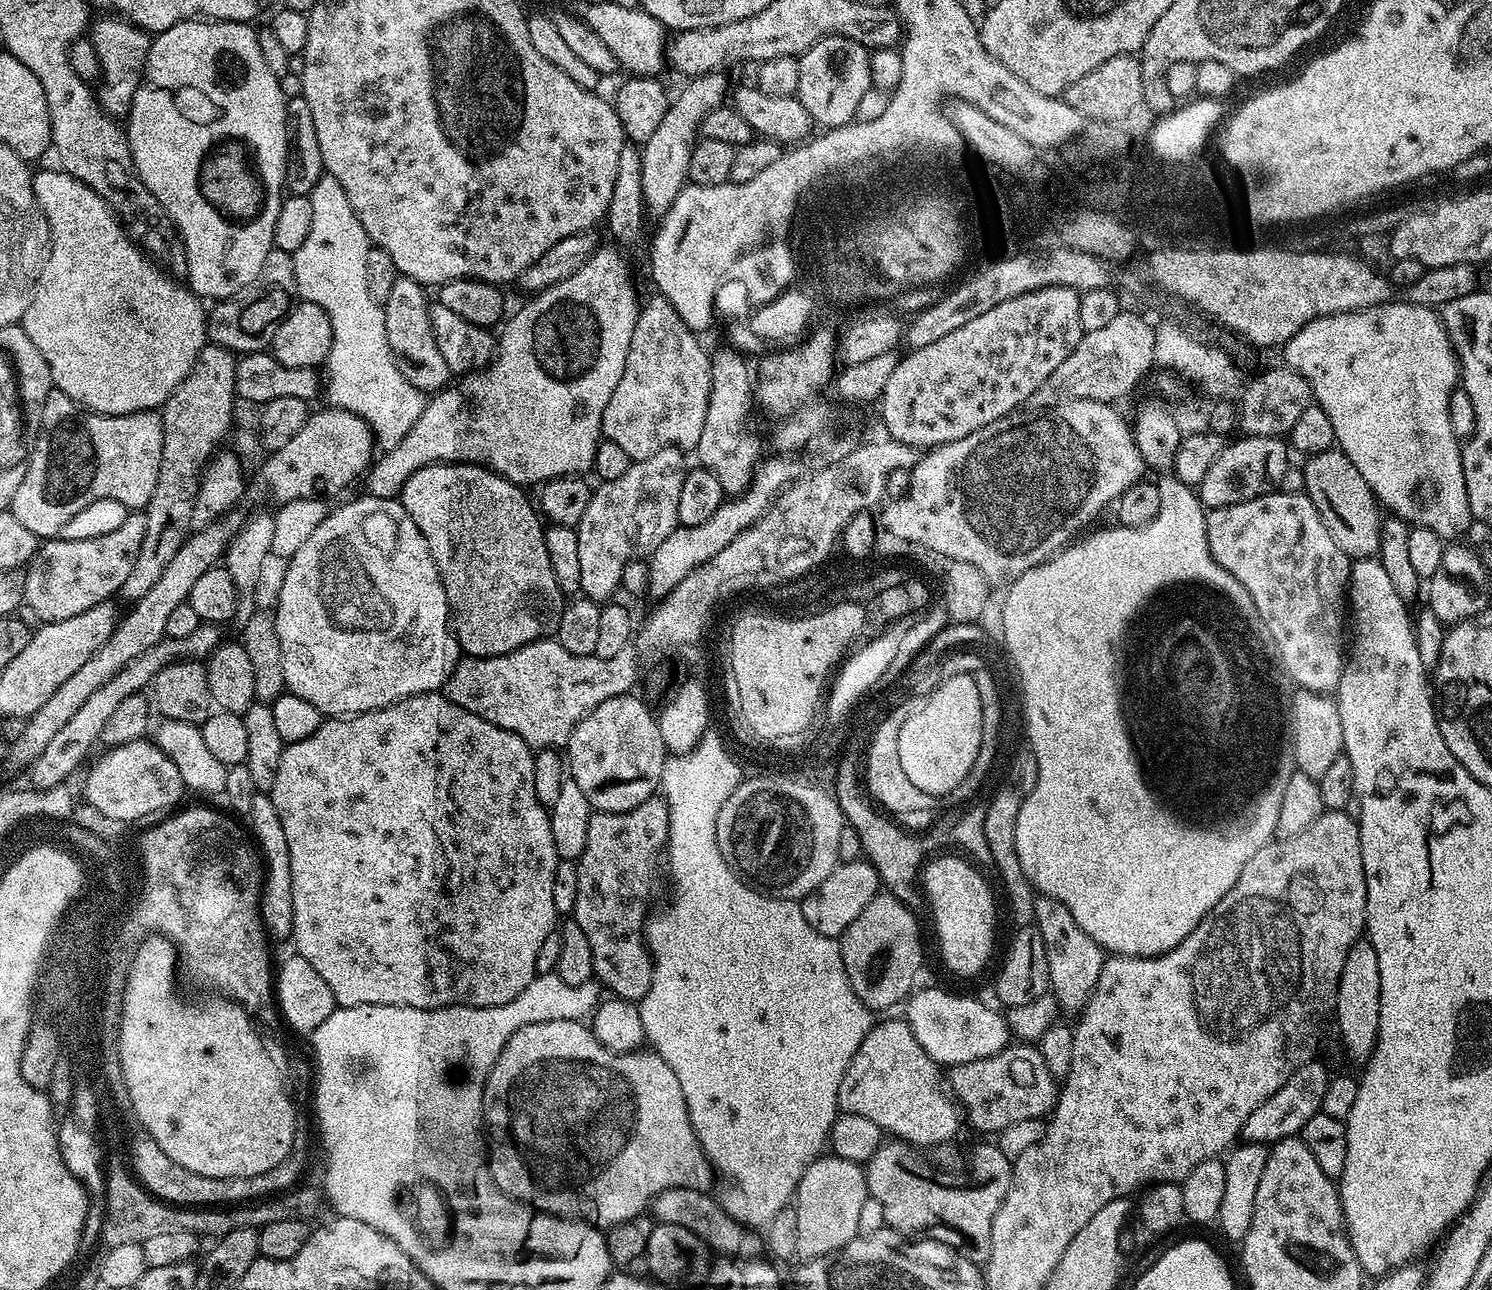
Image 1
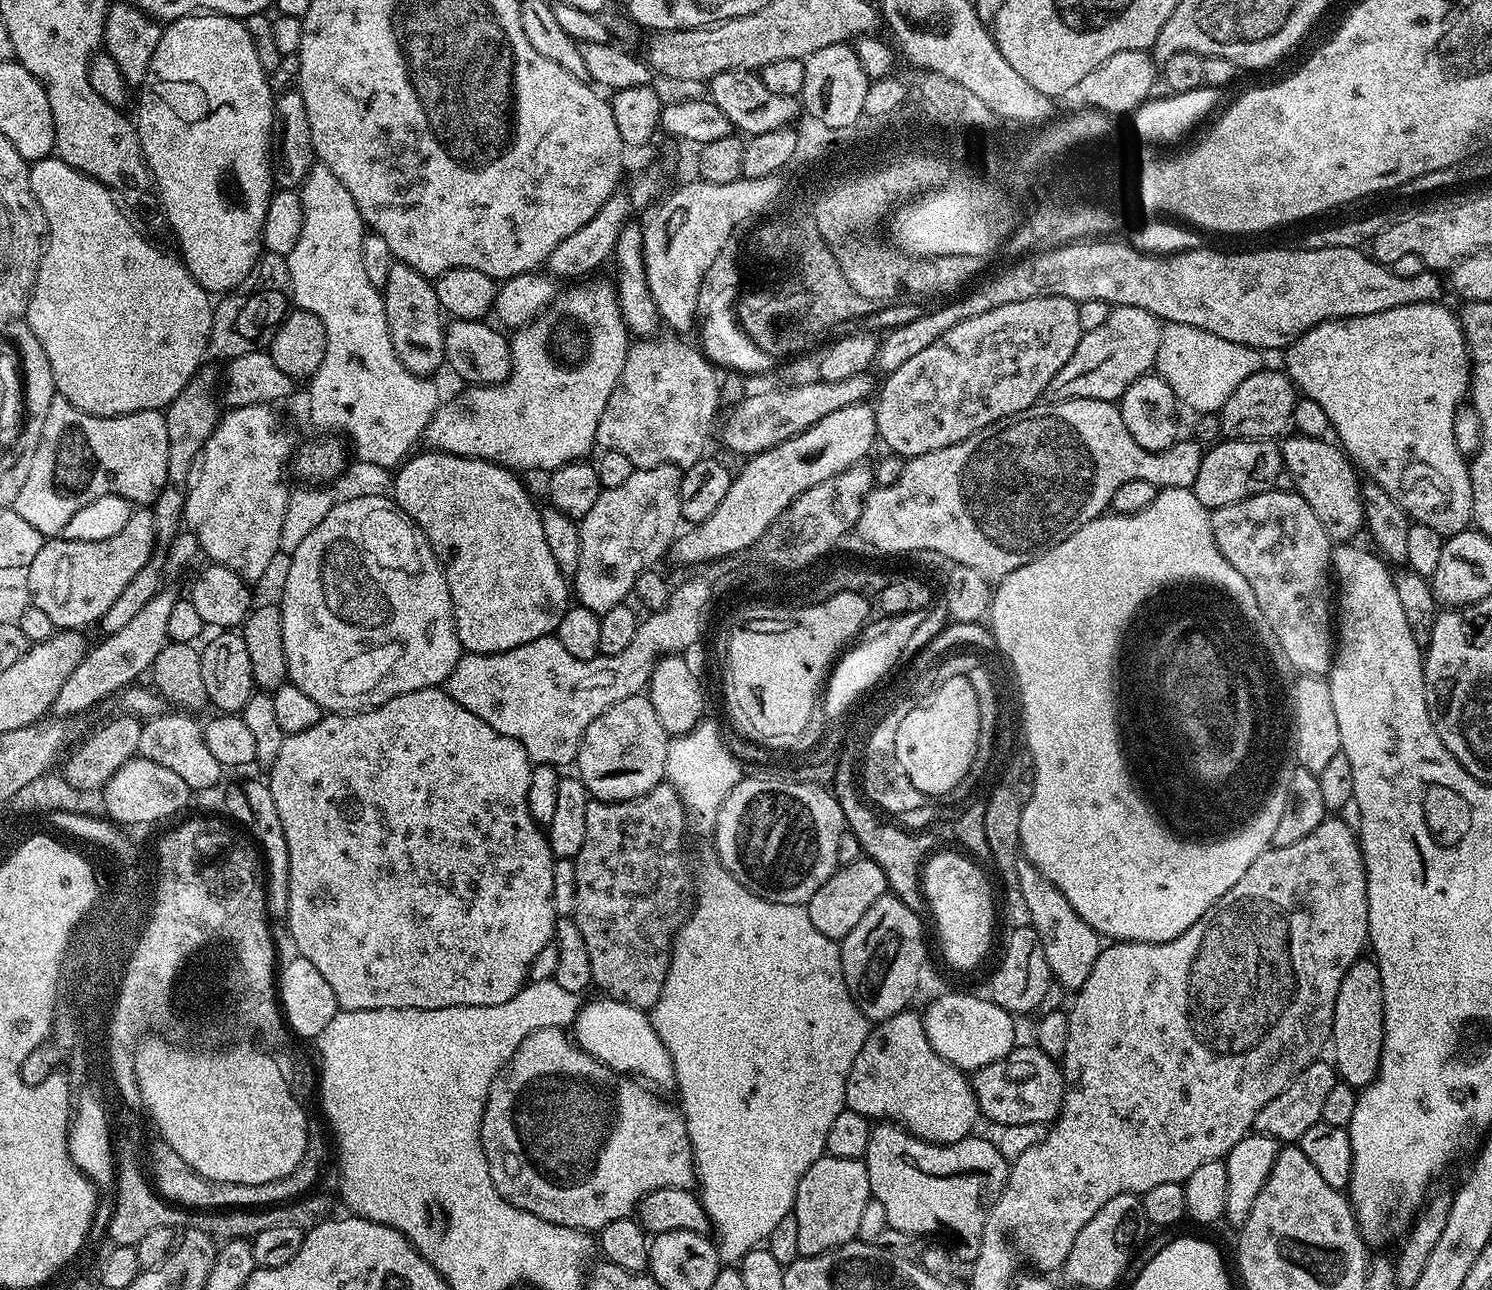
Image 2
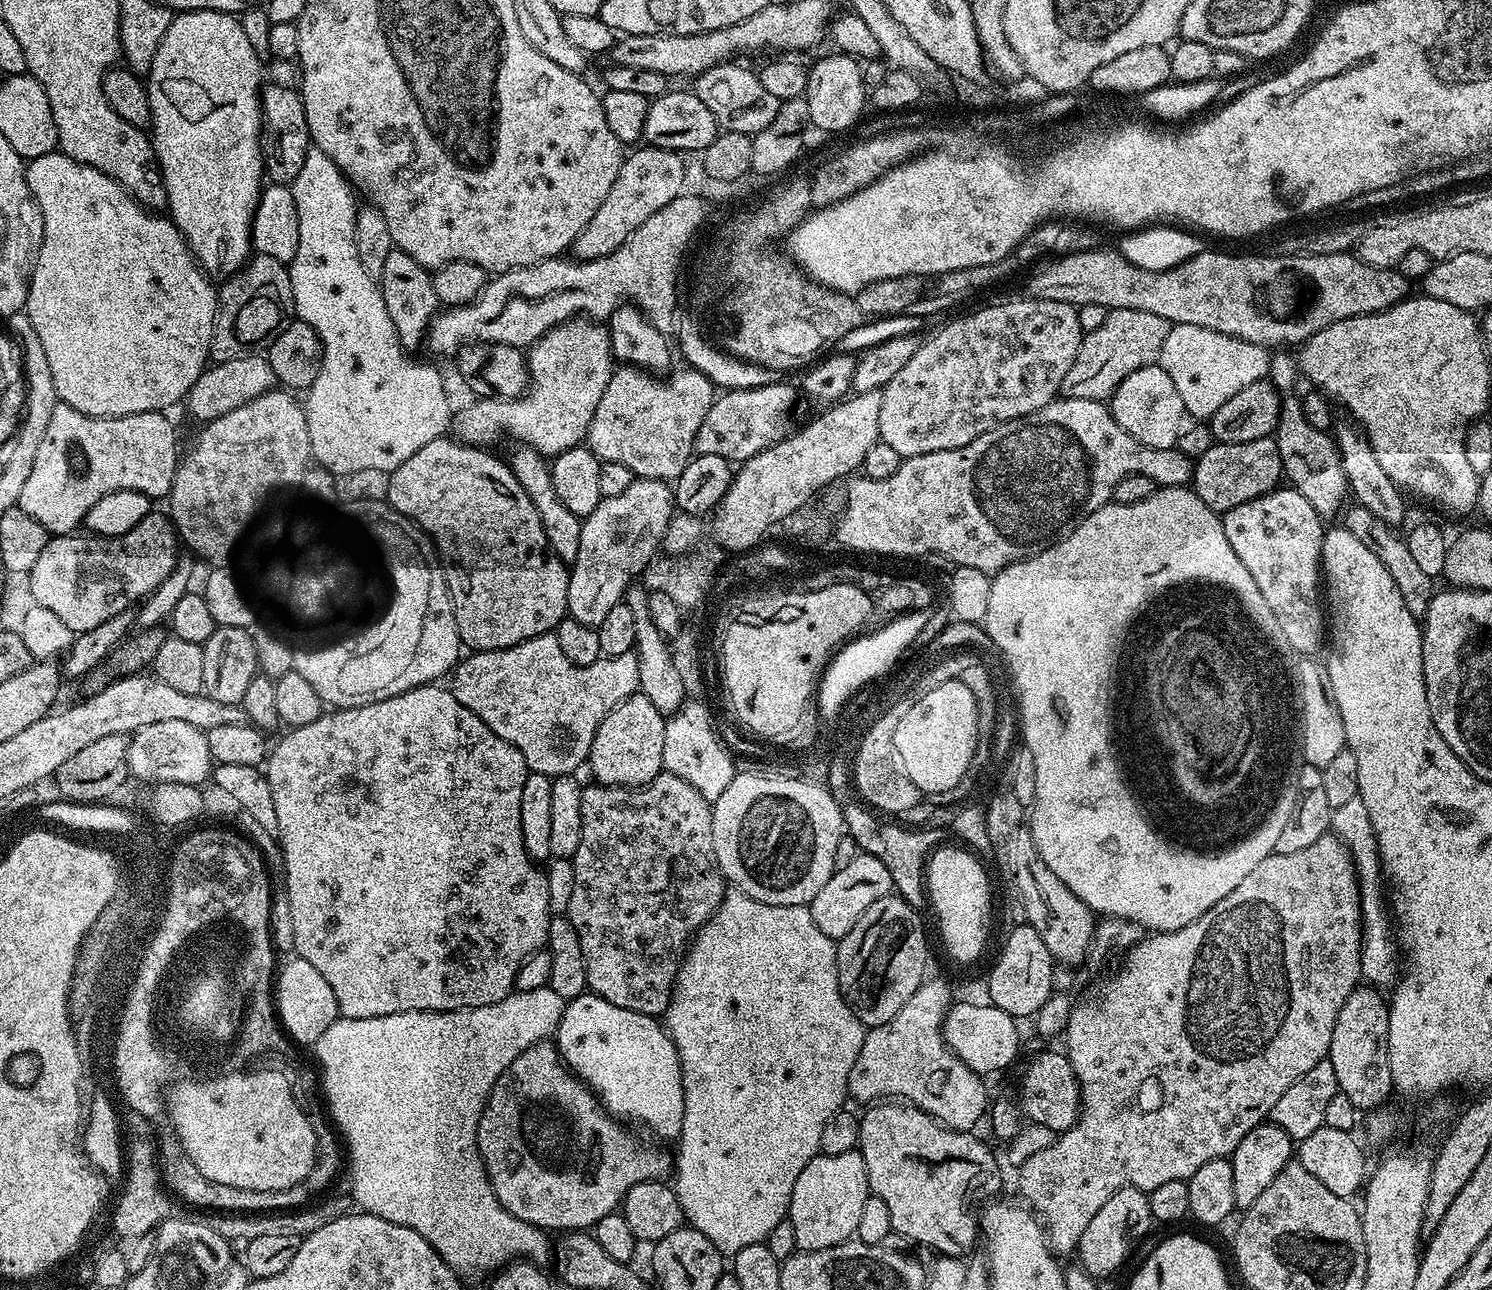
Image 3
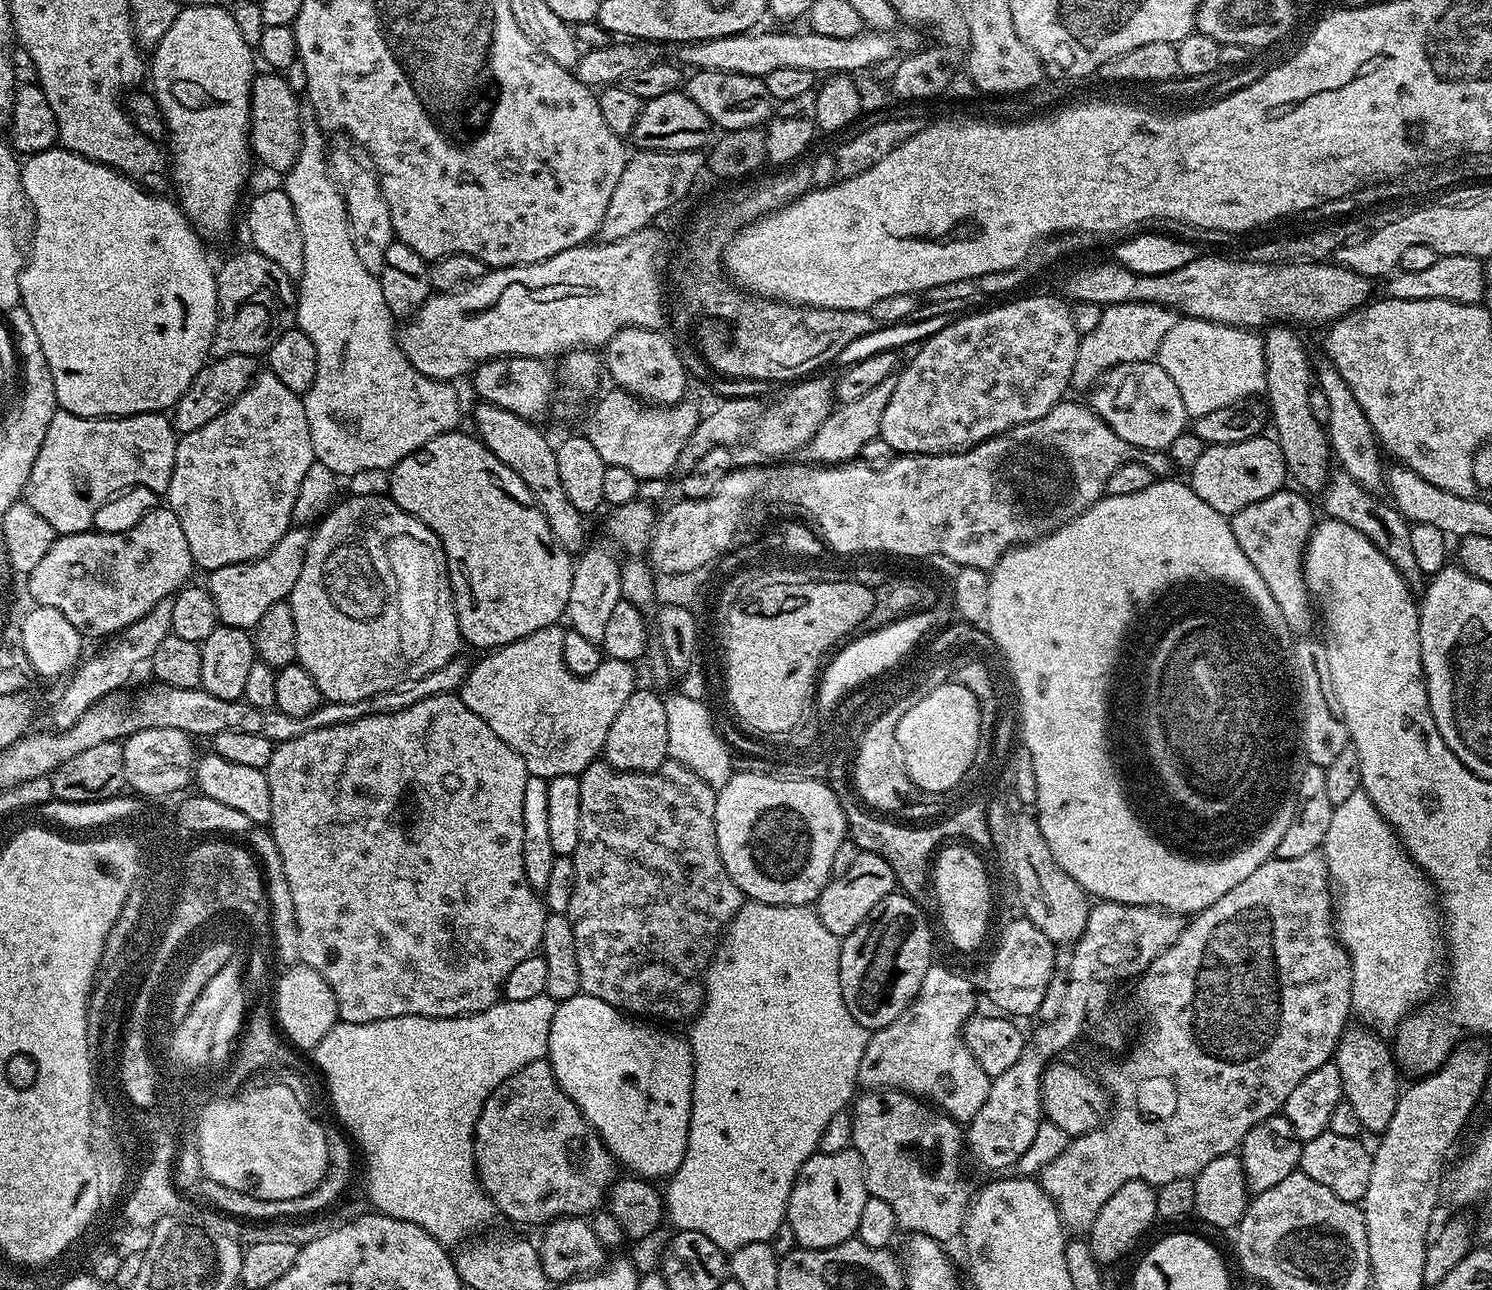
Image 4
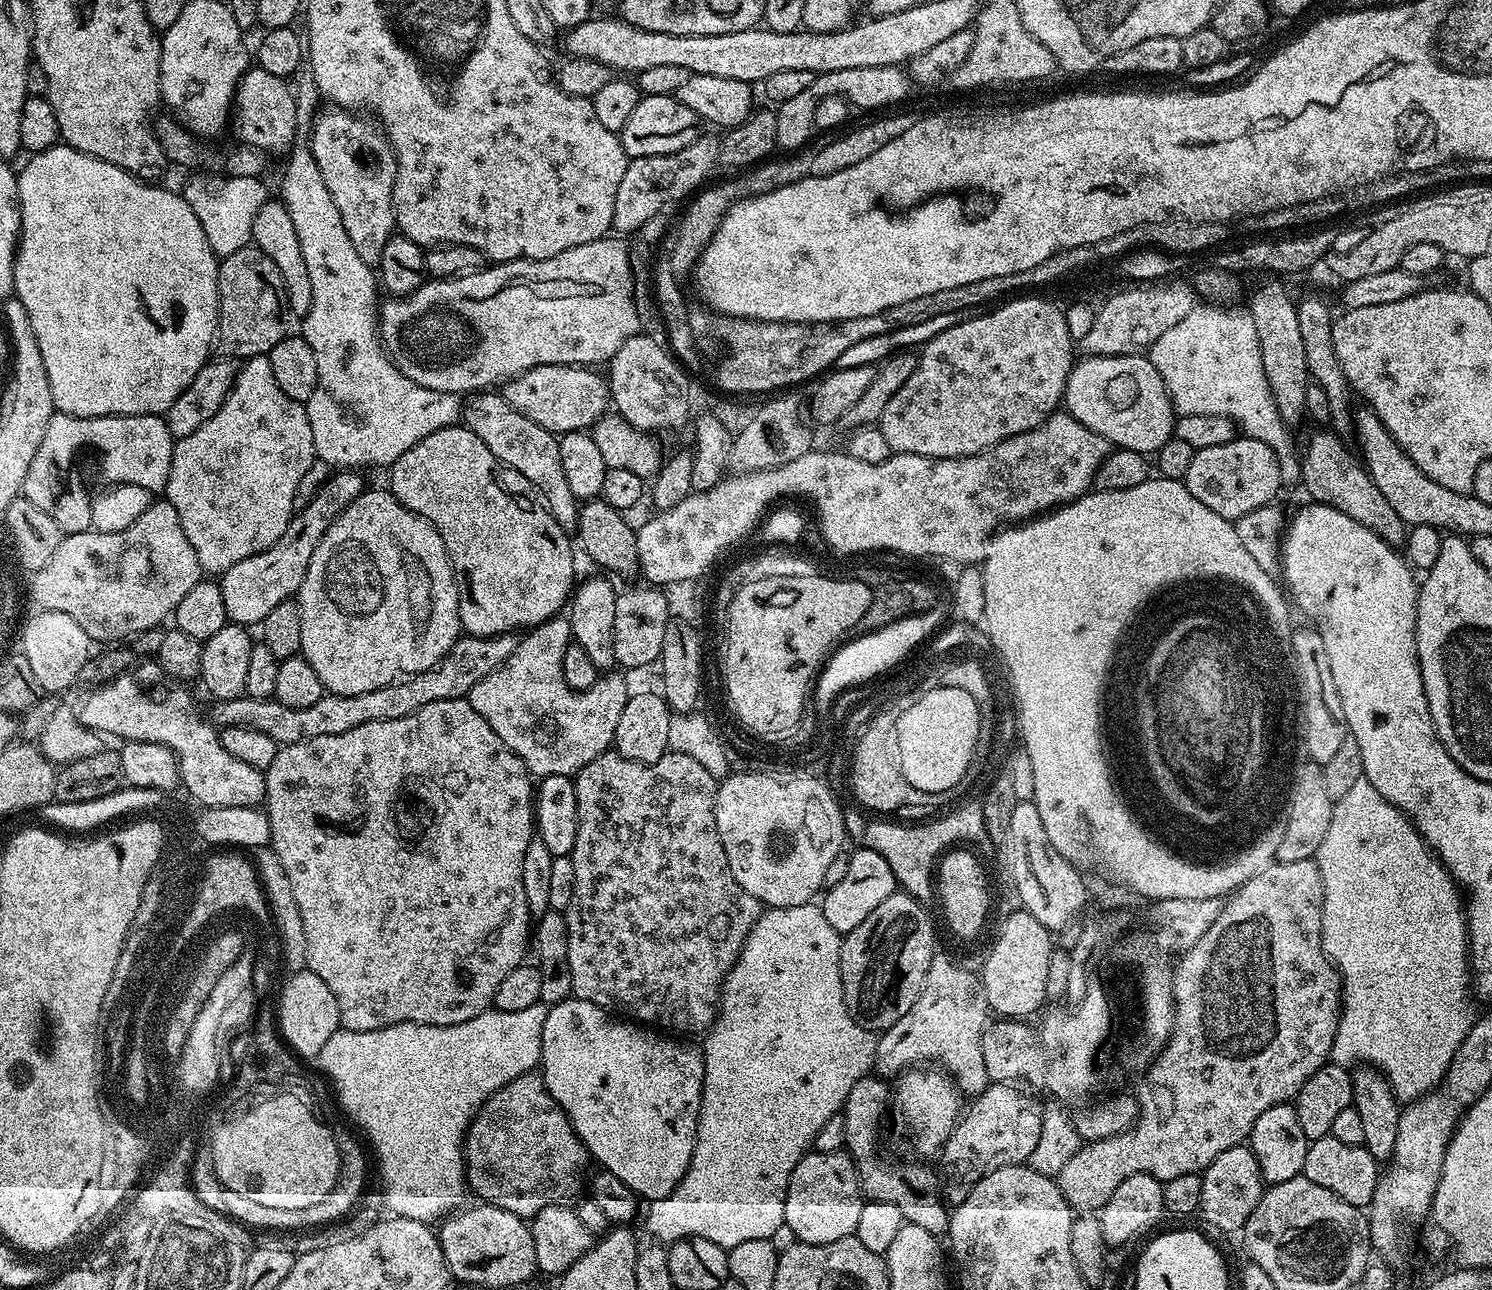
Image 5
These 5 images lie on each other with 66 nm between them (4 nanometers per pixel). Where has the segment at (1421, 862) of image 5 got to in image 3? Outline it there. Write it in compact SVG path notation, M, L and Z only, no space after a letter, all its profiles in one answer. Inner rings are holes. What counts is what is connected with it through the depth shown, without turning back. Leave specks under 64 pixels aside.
M1355 796L1354 798L1350 798L1350 802L1346 802L1342 806L1338 806L1337 808L1333 808L1332 810L1332 827L1331 831L1334 833L1334 835L1337 836L1338 839L1340 839L1344 843L1344 847L1348 849L1348 853L1352 856L1352 863L1356 866L1356 874L1360 882L1360 914L1362 917L1362 947L1360 950L1360 975L1363 977L1365 981L1369 985L1372 986L1381 986L1380 984L1388 984L1391 985L1393 981L1397 979L1398 971L1396 972L1396 952L1398 956L1398 948L1395 944L1392 945L1392 940L1390 937L1388 937L1388 916L1386 913L1384 913L1384 900L1382 897L1380 897L1380 880L1382 884L1382 869L1380 867L1380 854L1376 851L1376 835L1374 834L1374 830L1372 829L1372 823L1370 822L1370 818L1366 814L1366 806L1362 806L1362 802L1360 801L1359 796Z

